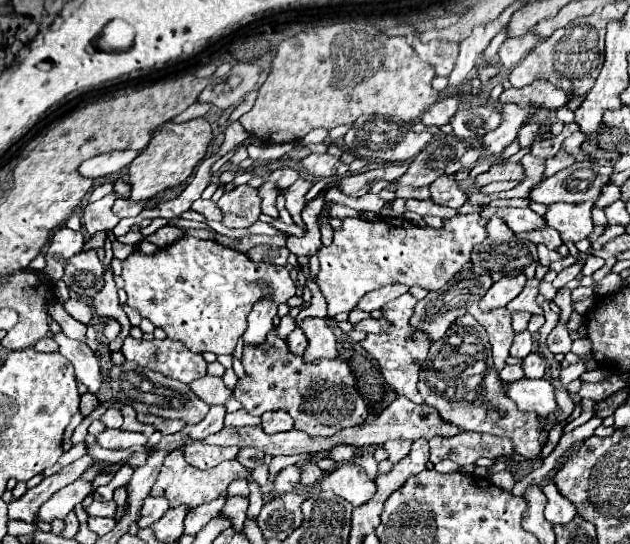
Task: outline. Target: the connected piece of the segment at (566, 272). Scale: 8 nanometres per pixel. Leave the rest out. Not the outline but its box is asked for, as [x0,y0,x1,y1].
[553,260,583,288]

